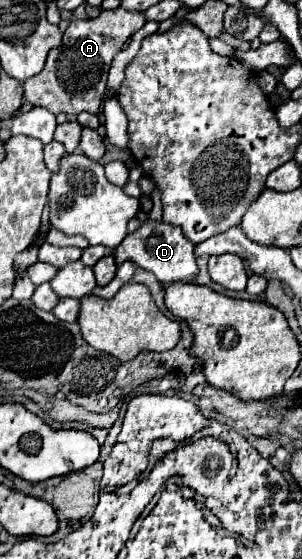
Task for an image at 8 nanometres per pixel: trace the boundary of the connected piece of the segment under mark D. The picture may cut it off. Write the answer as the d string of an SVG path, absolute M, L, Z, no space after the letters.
M147 220L145 224L141 224L141 228L137 232L127 234L123 244L115 250L115 260L117 260L117 264L131 260L135 266L153 272L157 276L157 280L165 286L173 284L173 282L195 282L195 278L199 274L195 244L185 238L181 228L175 228L167 222Z

